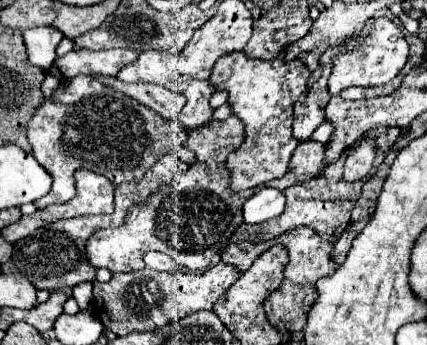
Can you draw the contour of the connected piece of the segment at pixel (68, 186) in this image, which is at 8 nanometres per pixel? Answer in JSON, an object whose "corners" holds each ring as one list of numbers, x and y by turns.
{"corners":[[76,76,62,82,66,84,60,84,58,90,36,108,26,126,32,156,54,180,52,190,34,202,36,208,72,200,76,196,74,172,82,166,104,174,116,186,140,180,146,170,168,152,168,146,182,146,188,136,188,132,178,132,182,128,176,122,148,112,146,106,100,84,92,76]]}

